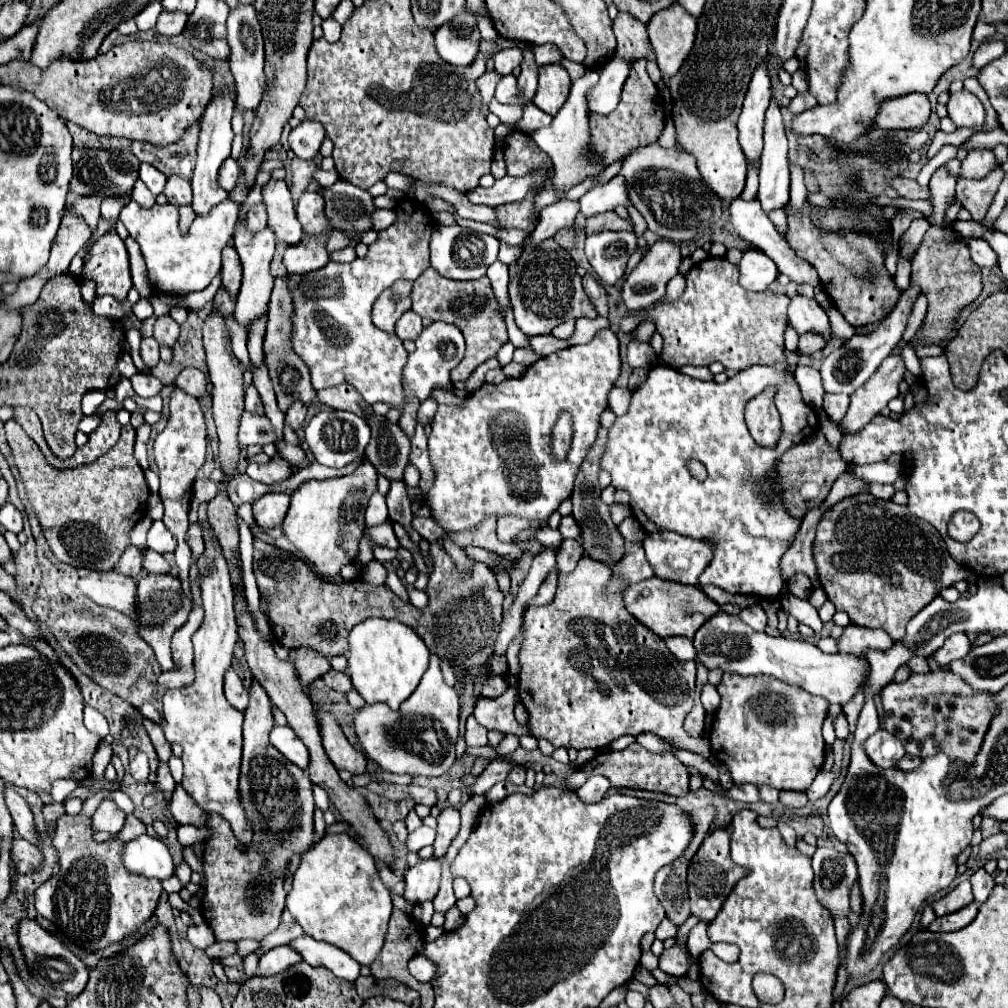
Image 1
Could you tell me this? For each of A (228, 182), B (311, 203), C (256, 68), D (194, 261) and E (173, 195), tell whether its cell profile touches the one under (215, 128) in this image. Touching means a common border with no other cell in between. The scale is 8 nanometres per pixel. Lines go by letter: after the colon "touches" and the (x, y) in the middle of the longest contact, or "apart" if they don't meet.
A: touches (218, 175)
B: apart
C: touches (232, 116)
D: touches (212, 207)
E: touches (192, 192)

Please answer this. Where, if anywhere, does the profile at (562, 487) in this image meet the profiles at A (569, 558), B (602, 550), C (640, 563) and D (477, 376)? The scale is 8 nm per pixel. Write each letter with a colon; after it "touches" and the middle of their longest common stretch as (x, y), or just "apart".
A: apart
B: touches (583, 460)
C: apart
D: touches (475, 391)

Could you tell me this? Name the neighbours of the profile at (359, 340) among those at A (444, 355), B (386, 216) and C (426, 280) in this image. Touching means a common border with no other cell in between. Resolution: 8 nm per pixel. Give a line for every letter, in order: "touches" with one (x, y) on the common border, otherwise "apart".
A: touches (402, 383)
B: touches (393, 222)
C: touches (422, 273)

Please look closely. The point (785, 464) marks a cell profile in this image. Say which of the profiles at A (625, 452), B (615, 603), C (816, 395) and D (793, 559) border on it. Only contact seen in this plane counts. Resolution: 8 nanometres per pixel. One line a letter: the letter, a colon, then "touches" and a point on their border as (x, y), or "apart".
A: touches (777, 476)
B: apart
C: apart
D: touches (811, 508)

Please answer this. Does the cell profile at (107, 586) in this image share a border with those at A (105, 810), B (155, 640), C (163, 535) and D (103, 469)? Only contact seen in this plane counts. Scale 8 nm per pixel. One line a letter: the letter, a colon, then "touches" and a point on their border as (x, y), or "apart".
A: apart
B: touches (135, 597)
C: apart
D: touches (100, 570)

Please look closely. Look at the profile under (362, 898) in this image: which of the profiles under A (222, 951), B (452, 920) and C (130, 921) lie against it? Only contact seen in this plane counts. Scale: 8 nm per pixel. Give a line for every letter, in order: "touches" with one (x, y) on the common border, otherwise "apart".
A: apart
B: apart
C: apart

